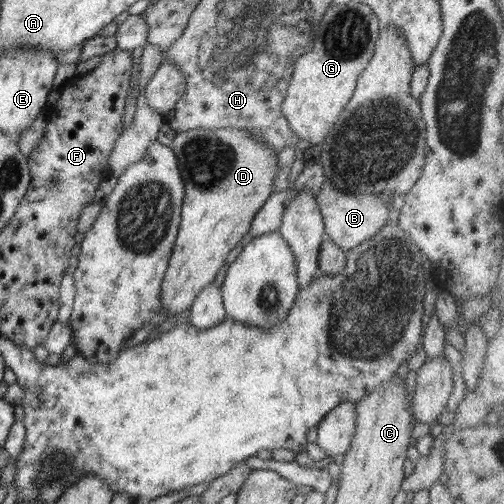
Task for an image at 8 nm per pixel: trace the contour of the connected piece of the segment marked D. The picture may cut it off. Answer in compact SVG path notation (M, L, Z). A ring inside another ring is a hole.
M200 128L178 133L170 148L176 155L178 170L186 186L186 196L181 208L182 222L162 281L162 304L157 321L190 309L196 295L206 285L214 284L214 278L227 262L228 254L242 240L242 236L249 232L255 214L273 193L274 183L279 175L277 152L270 145L234 128Z

